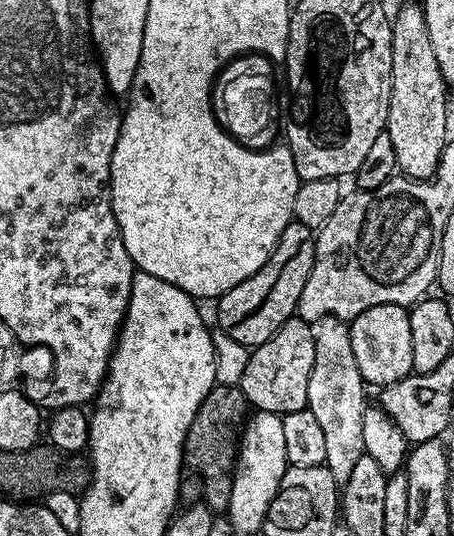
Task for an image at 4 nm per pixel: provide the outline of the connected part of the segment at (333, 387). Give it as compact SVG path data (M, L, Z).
M328 315L326 319L320 319L315 325L313 333L315 337L315 365L311 365L311 381L307 381L308 411L315 413L319 426L323 429L323 445L327 449L324 467L329 470L331 477L335 477L338 485L343 485L347 477L359 462L359 457L365 454L363 449L363 413L367 406L365 391L367 384L359 373L359 365L355 365L355 352L351 349L351 333L349 323Z

